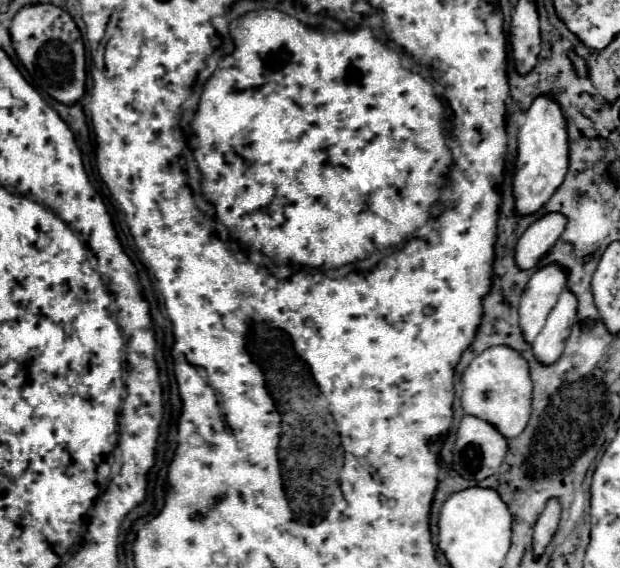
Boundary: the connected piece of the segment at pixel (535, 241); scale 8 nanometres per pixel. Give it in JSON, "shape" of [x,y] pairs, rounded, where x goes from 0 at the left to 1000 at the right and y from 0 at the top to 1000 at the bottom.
{"shape":[[[882,375],[863,393],[850,400],[850,407],[840,414],[834,438],[831,438],[831,460],[840,474],[863,470],[895,431],[895,424],[911,407],[915,386],[908,375]]]}

